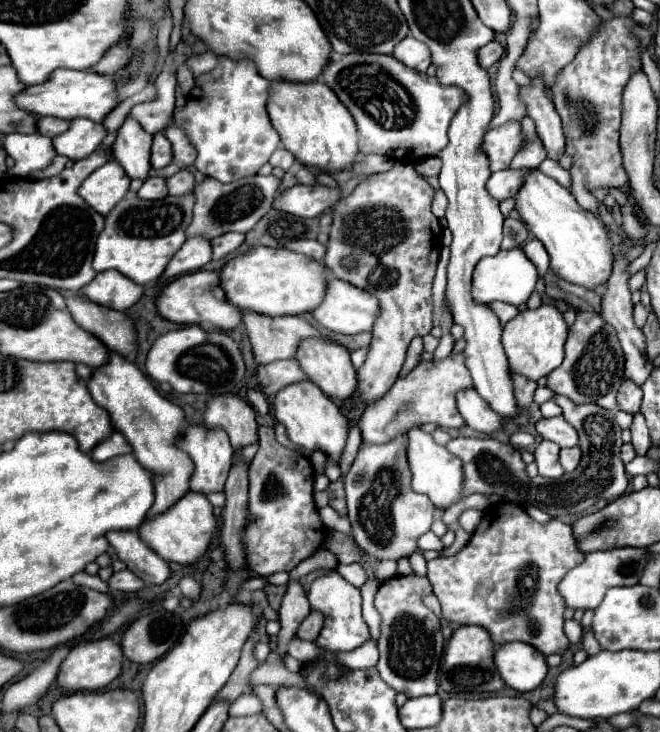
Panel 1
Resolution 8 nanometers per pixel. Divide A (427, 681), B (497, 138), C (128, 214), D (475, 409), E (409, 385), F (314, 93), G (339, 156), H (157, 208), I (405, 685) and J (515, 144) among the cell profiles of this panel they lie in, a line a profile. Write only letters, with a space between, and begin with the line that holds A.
A I
B J
C H
D
E
F G

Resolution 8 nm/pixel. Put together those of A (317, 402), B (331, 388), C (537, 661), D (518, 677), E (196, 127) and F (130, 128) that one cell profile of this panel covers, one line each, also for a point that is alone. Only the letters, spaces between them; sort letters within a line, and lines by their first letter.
A
B
C D
E
F

